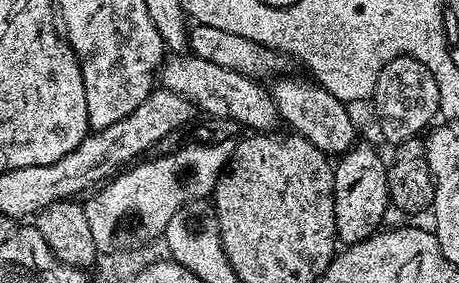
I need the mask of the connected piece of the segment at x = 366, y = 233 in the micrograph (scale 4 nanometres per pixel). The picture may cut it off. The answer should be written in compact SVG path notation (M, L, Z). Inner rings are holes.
M358 141L336 160L333 168L335 225L342 244L362 243L382 226L385 210L390 210L389 173L386 160L369 143ZM381 223L381 224L380 224Z

